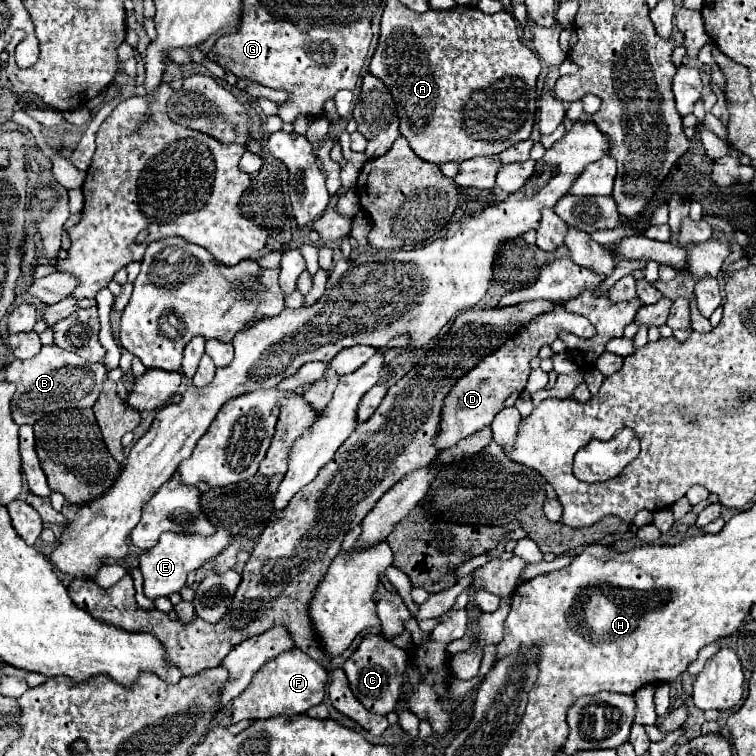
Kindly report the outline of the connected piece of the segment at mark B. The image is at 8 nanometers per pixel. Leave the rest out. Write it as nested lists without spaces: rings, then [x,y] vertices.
[[[42,346],[32,360],[12,360],[6,366],[6,382],[16,384],[12,396],[12,418],[18,426],[34,424],[60,408],[92,408],[106,376],[104,364],[88,362],[58,346]]]

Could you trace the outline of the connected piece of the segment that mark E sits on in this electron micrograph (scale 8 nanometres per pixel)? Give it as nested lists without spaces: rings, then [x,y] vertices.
[[[218,528],[212,536],[200,536],[200,534],[176,534],[176,532],[164,532],[158,540],[158,544],[150,550],[146,550],[140,556],[140,570],[144,574],[144,594],[152,600],[160,596],[170,596],[172,592],[178,592],[186,584],[186,576],[190,572],[196,572],[202,568],[208,560],[218,556],[232,540],[234,536]]]

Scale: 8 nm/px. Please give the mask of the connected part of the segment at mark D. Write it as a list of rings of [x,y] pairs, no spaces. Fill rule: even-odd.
[[[556,302],[554,310],[542,314],[542,316],[536,316],[536,320],[530,320],[528,324],[524,324],[510,340],[506,340],[490,356],[482,358],[470,372],[466,372],[450,388],[450,392],[444,398],[444,408],[440,412],[440,428],[438,428],[438,434],[434,438],[434,446],[438,450],[452,448],[460,440],[464,440],[466,436],[470,436],[470,434],[482,430],[484,426],[492,424],[494,416],[500,410],[514,406],[514,402],[518,400],[518,396],[524,390],[528,376],[532,372],[530,360],[534,356],[538,356],[540,346],[552,344],[558,338],[556,336],[558,328],[564,328],[564,330],[576,334],[576,336],[590,336],[592,334],[592,324],[588,324],[588,320],[580,314],[568,314],[564,310],[562,302]]]

